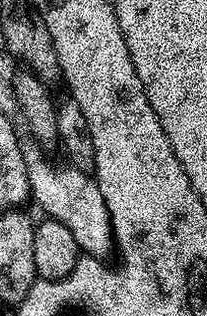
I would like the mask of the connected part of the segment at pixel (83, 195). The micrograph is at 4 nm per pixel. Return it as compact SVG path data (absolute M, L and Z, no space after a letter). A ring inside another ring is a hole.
M26 143L22 146L32 201L35 201L46 212L43 214L49 220L64 223L64 227L72 231L79 250L86 257L106 259L109 253L115 252L116 246L114 232L110 226L108 207L104 203L104 195L100 195L97 181L87 170L77 169L75 165L69 163L53 165L42 154L42 149L43 146L38 143Z

